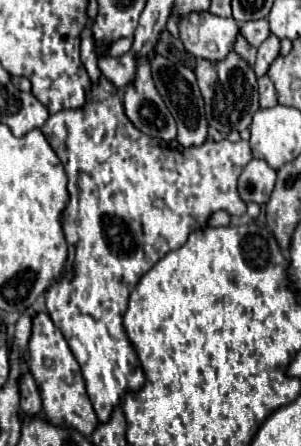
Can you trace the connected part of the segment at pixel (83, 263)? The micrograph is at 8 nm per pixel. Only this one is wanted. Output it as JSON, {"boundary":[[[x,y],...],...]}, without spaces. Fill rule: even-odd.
{"boundary":[[[101,78],[99,84],[91,88],[85,108],[51,114],[41,132],[57,152],[69,178],[69,202],[63,212],[63,232],[69,244],[67,270],[61,280],[45,292],[47,312],[77,358],[87,384],[87,394],[103,424],[111,418],[115,406],[123,402],[125,392],[141,390],[145,382],[143,368],[123,330],[123,314],[131,290],[137,286],[139,278],[163,258],[163,254],[183,246],[191,230],[207,226],[213,212],[231,210],[231,216],[245,214],[247,206],[237,194],[237,178],[253,156],[249,142],[245,140],[207,140],[199,148],[183,148],[177,142],[169,144],[139,132],[125,116],[117,90],[107,78]],[[155,200],[163,200],[163,206],[155,206]]]}

